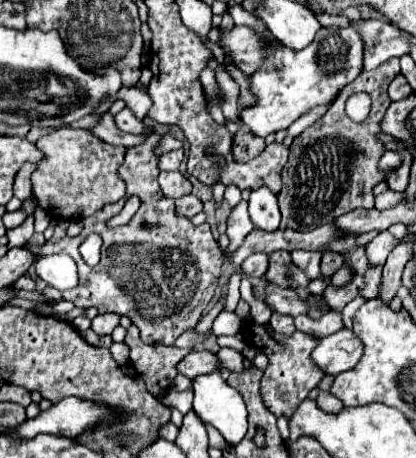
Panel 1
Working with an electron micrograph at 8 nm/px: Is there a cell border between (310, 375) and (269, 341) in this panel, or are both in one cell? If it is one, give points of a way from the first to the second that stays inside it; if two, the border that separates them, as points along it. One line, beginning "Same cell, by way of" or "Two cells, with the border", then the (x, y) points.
Same cell, by way of (284, 357)

